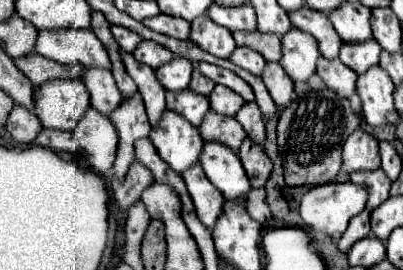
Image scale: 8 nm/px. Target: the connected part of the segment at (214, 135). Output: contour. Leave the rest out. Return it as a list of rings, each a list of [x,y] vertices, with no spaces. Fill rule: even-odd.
[[[211,110],[205,116],[205,122],[201,124],[199,132],[205,142],[219,142],[235,152],[239,150],[241,142],[247,138],[245,130],[235,118],[221,118],[221,114],[213,114]]]

